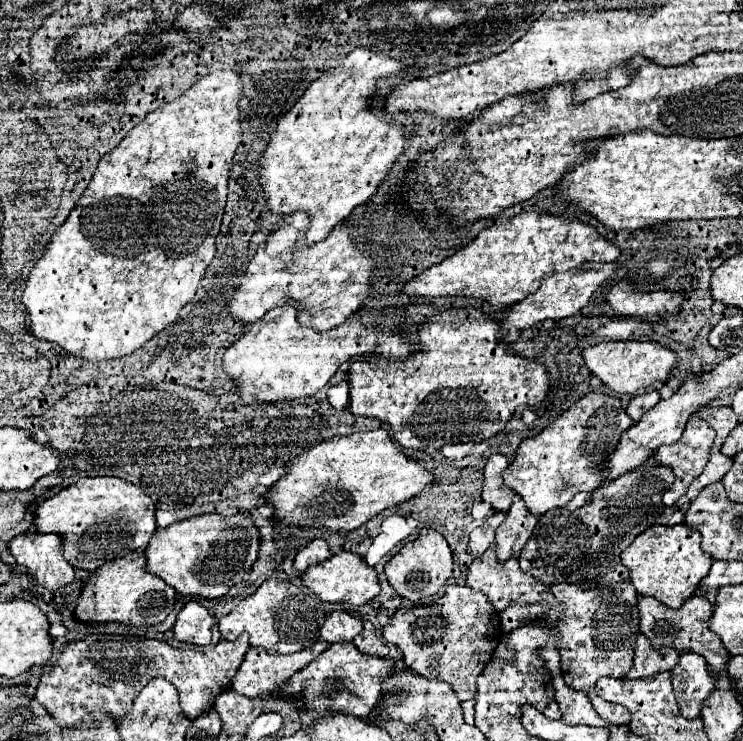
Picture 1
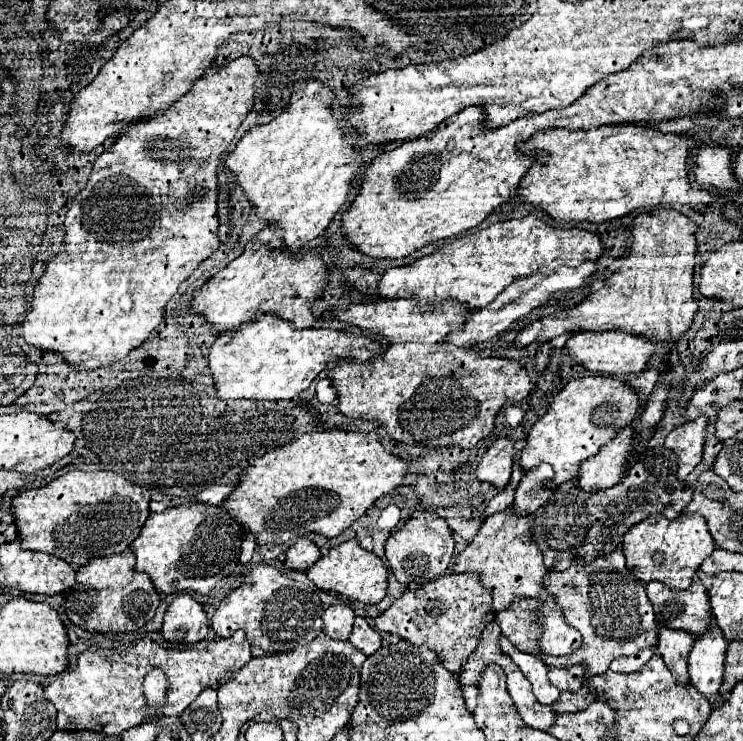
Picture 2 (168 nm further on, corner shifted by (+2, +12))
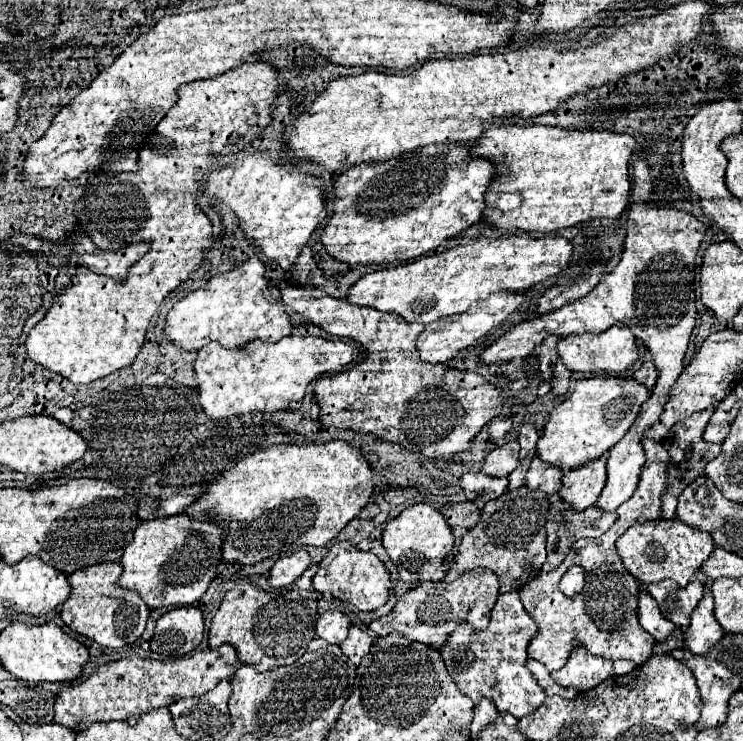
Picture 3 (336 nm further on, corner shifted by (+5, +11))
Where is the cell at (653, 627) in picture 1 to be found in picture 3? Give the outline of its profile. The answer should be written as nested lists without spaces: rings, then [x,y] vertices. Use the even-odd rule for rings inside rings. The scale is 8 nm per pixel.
[[[692,579],[686,587],[678,587],[674,581],[650,583],[648,593],[656,599],[662,615],[676,627],[688,627],[690,615],[702,599],[702,583]]]

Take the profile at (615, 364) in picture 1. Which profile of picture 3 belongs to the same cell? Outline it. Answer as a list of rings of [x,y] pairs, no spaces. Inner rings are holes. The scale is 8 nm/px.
[[[612,325],[604,333],[584,333],[584,335],[568,335],[568,337],[562,337],[558,341],[556,349],[558,349],[558,355],[560,355],[562,363],[570,371],[580,371],[580,373],[622,375],[638,359],[636,339],[634,339],[634,335],[630,333],[630,329],[626,325]]]

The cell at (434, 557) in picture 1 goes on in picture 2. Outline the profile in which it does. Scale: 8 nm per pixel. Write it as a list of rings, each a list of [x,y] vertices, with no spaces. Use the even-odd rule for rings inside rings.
[[[417,510],[411,514],[411,518],[405,522],[401,530],[397,530],[385,544],[385,556],[389,562],[391,572],[395,578],[403,584],[425,584],[441,574],[445,574],[451,554],[455,548],[455,540],[451,536],[451,530],[447,522],[435,514],[435,512],[425,512]]]

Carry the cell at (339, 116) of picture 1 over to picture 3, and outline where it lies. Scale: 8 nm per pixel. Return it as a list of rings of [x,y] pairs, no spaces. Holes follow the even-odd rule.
[[[266,151],[242,155],[232,165],[210,171],[206,193],[226,203],[240,219],[244,235],[284,271],[290,269],[318,223],[326,219],[322,179],[300,173],[294,165],[272,163],[270,153]]]

